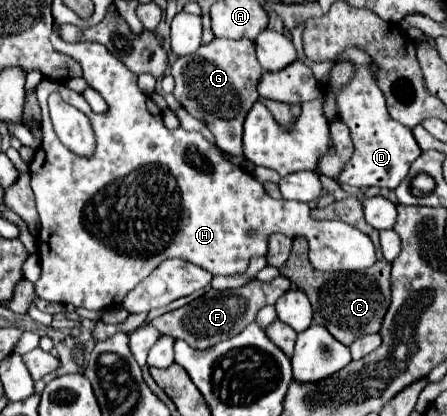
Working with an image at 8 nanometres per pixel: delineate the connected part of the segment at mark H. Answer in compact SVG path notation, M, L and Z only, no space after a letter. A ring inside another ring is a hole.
M58 26L54 28L52 32L52 44L58 52L62 54L68 54L72 56L84 70L84 78L86 82L100 92L100 96L106 100L108 104L108 110L104 114L94 114L90 104L84 100L82 94L70 90L66 86L59 84L49 79L43 79L38 88L36 88L36 94L38 94L38 102L40 102L40 108L42 108L42 146L34 152L34 158L32 158L32 164L30 164L30 174L32 174L32 190L34 190L34 198L36 198L36 208L38 208L38 214L40 214L40 232L38 232L38 256L40 256L40 264L42 264L42 276L40 280L36 282L36 294L48 302L64 302L64 304L74 304L76 308L82 306L82 308L88 308L88 310L104 310L104 308L112 308L112 306L120 306L124 296L136 288L138 282L142 282L160 262L168 260L168 258L182 258L182 260L188 260L188 262L194 262L198 266L202 266L204 270L208 270L210 274L222 274L222 276L230 276L230 274L242 274L246 268L248 268L248 262L254 258L254 256L266 256L268 252L268 238L272 234L284 234L288 238L298 238L298 236L304 236L308 242L310 242L310 262L315 269L322 272L340 272L340 270L364 270L364 268L370 268L374 262L376 262L376 254L374 254L374 244L372 240L362 234L360 230L352 228L350 224L346 222L338 222L338 220L314 220L310 216L310 208L308 204L304 202L290 202L290 200L274 200L266 194L264 186L246 170L242 170L240 166L232 164L226 154L222 150L218 150L218 146L214 146L212 142L208 142L200 132L186 132L186 130L168 130L162 122L162 112L160 108L152 102L152 98L148 98L136 84L136 74L132 74L118 58L114 58L102 44L92 44L92 42L78 42L78 44L66 44L58 38ZM50 92L60 92L62 98L68 98L70 104L76 104L78 110L82 110L90 120L92 120L92 128L94 128L94 134L96 134L96 152L94 152L94 158L80 158L76 154L72 154L62 142L58 142L58 136L52 128L52 122L50 122L50 116L48 116L48 96Z

